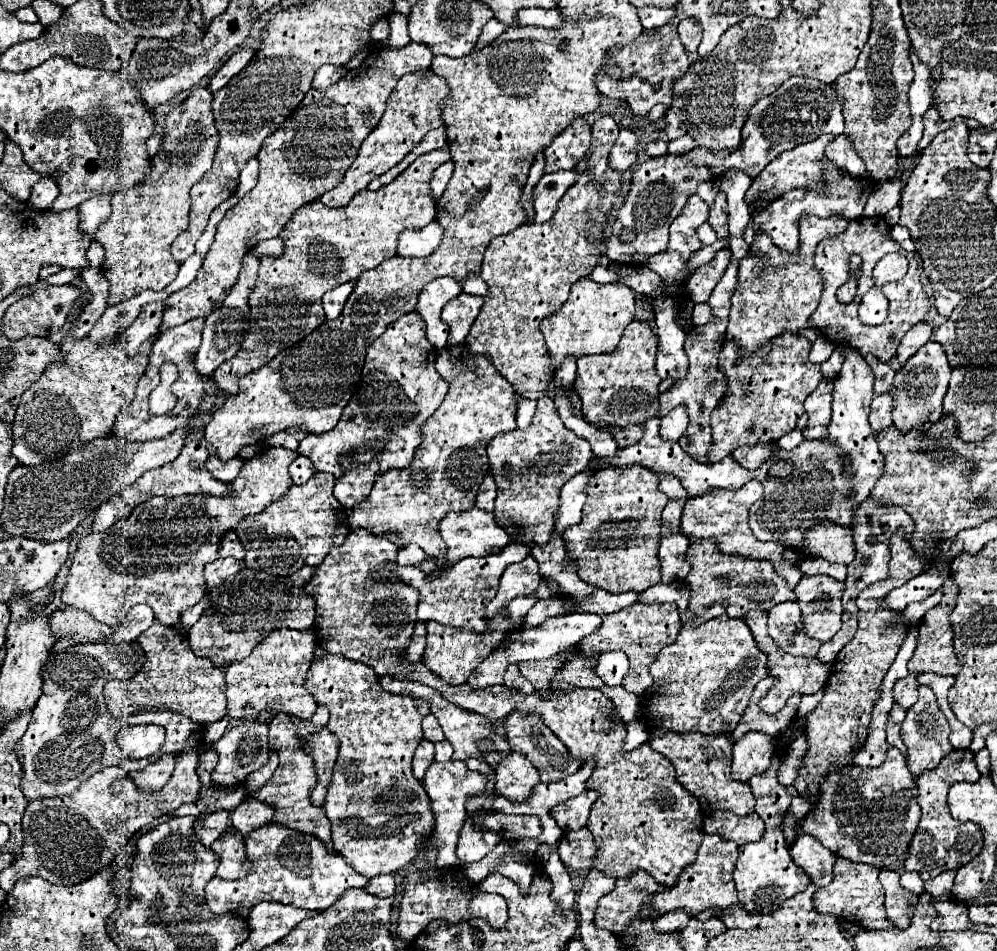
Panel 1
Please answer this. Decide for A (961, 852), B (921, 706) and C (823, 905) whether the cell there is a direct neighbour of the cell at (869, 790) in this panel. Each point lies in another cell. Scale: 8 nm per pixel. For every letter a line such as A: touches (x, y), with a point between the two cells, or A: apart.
A: touches (920, 814)
B: touches (908, 767)
C: touches (859, 862)

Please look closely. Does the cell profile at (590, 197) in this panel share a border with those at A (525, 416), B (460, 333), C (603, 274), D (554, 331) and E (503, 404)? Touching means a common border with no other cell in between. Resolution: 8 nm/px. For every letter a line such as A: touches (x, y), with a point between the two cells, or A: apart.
A: touches (528, 398)
B: touches (475, 319)
C: touches (593, 269)
D: touches (553, 313)
E: touches (493, 366)

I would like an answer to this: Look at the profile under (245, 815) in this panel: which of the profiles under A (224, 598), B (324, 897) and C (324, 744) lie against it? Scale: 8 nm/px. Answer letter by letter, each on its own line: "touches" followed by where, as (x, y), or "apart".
A: apart
B: touches (257, 827)
C: apart

